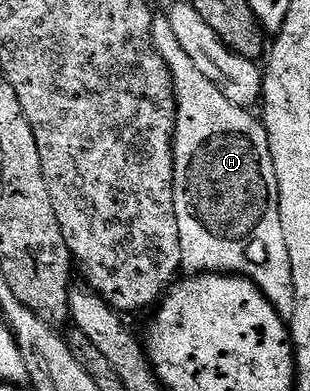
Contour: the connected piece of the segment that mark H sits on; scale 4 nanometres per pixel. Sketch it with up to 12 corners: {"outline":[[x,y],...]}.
{"outline":[[155,16],[182,269],[294,311],[266,126]]}

